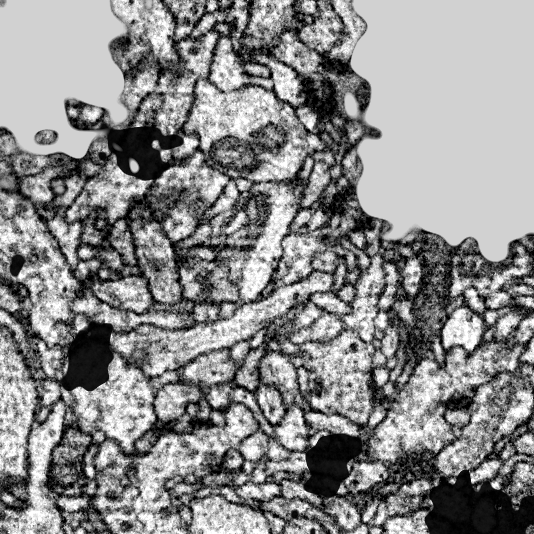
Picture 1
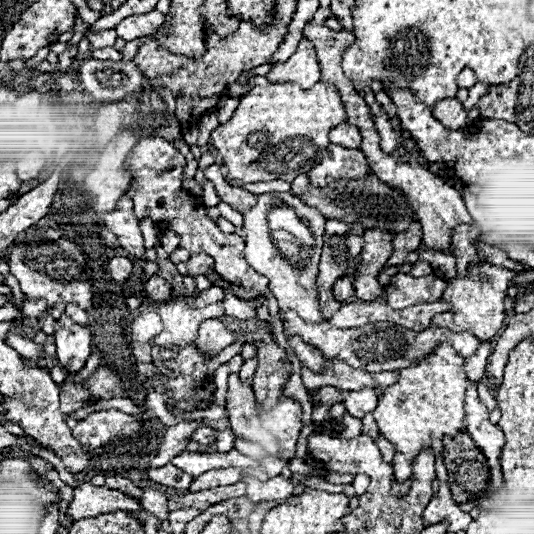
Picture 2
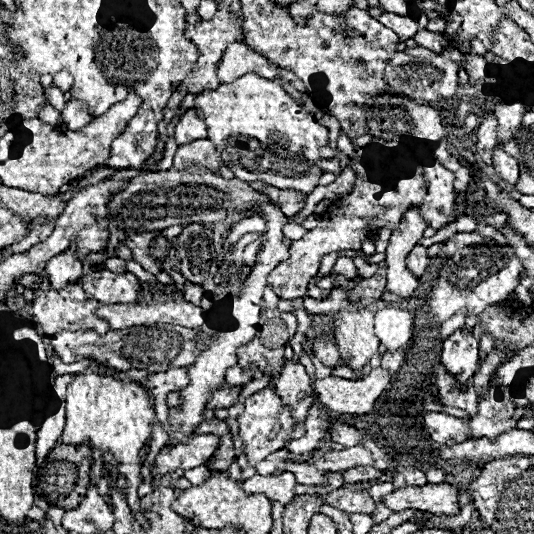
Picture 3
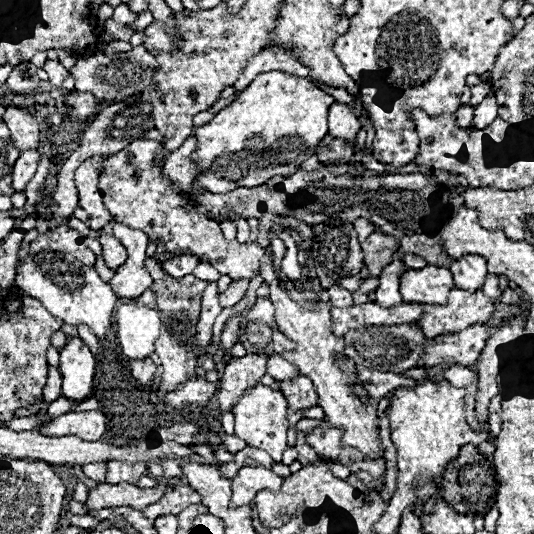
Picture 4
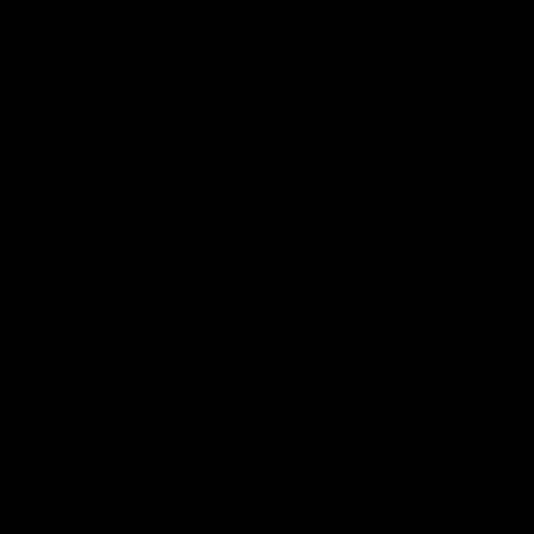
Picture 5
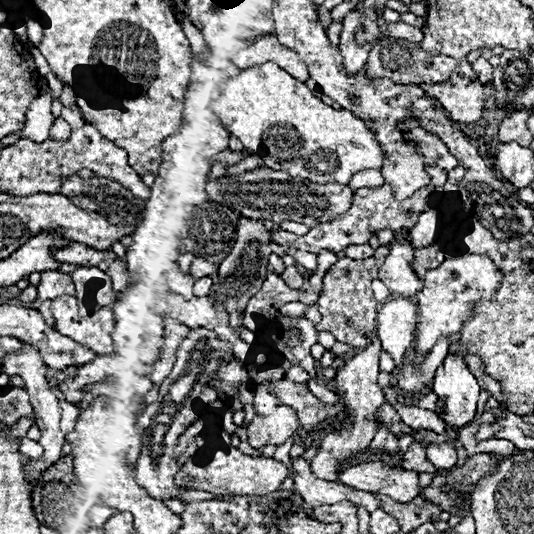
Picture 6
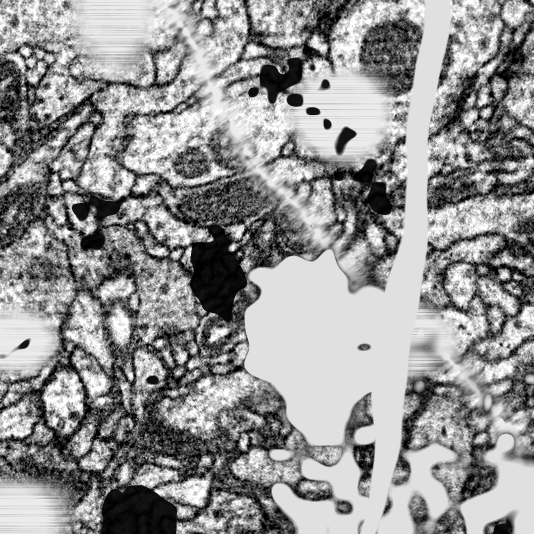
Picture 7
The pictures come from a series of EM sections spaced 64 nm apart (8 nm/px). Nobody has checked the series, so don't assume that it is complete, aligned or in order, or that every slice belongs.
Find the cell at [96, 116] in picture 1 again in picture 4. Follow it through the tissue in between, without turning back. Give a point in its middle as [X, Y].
[462, 115]

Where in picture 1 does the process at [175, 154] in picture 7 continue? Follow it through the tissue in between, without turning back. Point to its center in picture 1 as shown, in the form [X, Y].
[250, 135]

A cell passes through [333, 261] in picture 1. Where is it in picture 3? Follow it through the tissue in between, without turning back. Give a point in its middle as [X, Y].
[344, 266]

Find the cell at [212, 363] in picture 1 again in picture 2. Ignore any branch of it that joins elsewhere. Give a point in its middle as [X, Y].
[337, 374]

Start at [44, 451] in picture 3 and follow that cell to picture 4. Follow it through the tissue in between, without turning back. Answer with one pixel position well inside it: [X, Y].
[461, 378]

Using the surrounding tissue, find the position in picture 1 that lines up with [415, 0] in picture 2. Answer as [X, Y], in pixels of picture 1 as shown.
[118, 0]

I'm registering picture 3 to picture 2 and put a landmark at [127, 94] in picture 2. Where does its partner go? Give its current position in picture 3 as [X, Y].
[406, 94]

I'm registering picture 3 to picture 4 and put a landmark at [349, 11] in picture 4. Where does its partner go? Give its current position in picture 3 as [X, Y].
[184, 11]

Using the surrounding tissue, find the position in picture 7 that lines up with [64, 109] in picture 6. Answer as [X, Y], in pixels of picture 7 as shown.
[477, 108]

